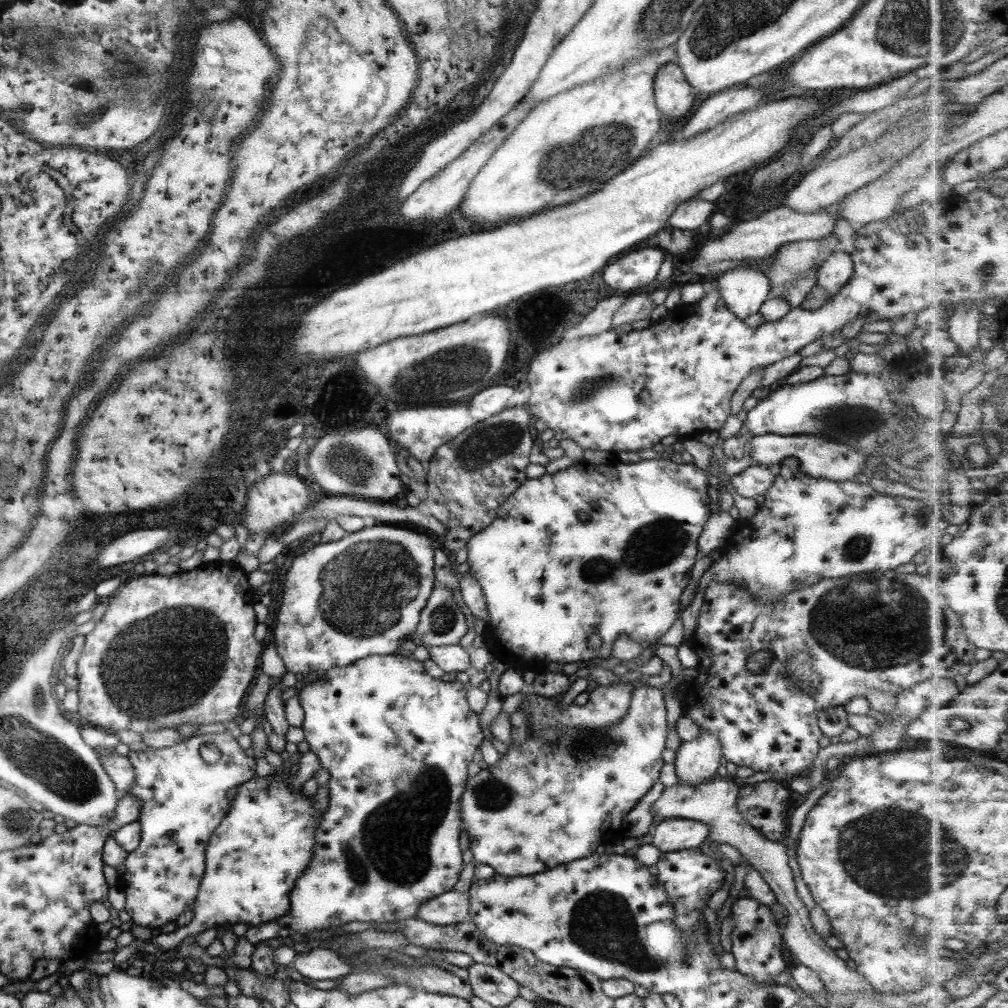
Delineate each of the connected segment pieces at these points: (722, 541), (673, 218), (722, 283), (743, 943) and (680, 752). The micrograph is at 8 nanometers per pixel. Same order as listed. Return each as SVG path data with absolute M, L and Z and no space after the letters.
M713 508L698 536L696 558L707 556L714 548L724 547L731 535L731 527L736 523L727 511Z
M698 196L689 197L677 205L676 210L667 219L667 225L677 230L695 230L708 222L713 208L715 206L712 202L700 199Z
M749 262L737 269L721 272L715 283L731 315L741 321L758 312L761 303L769 298L767 279Z
M744 894L733 901L728 918L731 921L731 952L735 970L742 975L750 976L758 983L775 982L777 975L787 966L781 955L781 927L772 917L772 910L767 905L759 904L756 900Z
M700 732L690 742L682 742L674 750L673 768L678 781L694 786L716 777L721 758L719 743L716 736L708 732Z

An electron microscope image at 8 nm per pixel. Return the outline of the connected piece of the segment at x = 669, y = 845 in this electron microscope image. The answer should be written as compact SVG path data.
M667 819L657 824L652 846L660 853L697 849L709 837L709 828L696 820Z

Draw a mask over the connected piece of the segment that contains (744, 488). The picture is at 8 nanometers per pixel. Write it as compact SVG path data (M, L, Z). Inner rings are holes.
M749 466L731 477L728 482L735 490L735 494L739 494L743 498L753 498L757 494L764 494L773 479L773 474L769 472L768 468Z

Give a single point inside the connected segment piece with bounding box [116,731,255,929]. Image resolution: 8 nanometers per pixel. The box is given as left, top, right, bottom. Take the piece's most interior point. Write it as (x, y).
(181, 799)

